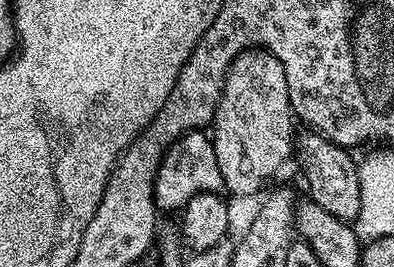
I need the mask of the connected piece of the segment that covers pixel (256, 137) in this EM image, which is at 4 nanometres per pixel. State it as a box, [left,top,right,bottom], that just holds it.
[213,49,293,197]

